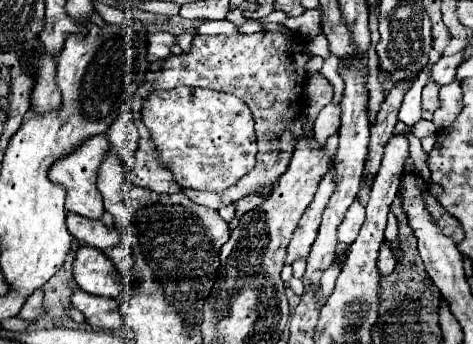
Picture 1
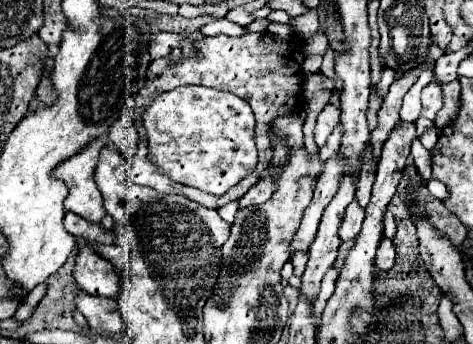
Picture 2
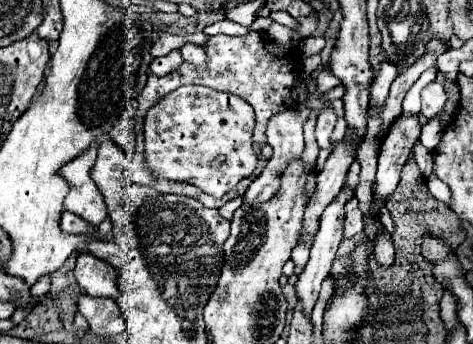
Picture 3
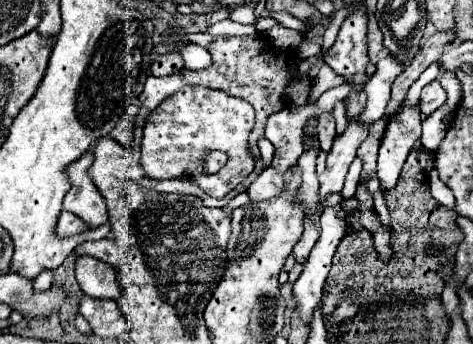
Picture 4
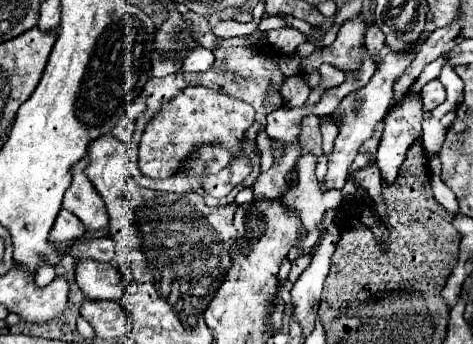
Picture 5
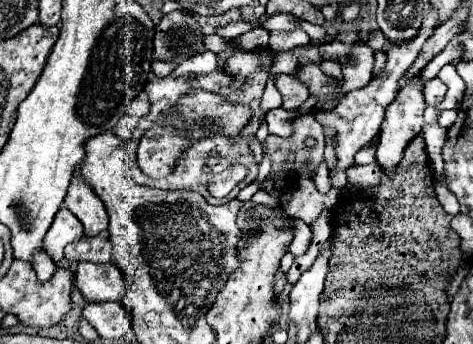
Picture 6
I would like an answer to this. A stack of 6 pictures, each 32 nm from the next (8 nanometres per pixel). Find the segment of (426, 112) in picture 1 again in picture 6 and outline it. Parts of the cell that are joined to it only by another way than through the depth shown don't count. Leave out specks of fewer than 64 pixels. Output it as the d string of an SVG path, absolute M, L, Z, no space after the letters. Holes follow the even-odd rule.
M432 78L426 82L424 88L426 104L440 104L444 100L444 94L446 94L446 84L440 78Z

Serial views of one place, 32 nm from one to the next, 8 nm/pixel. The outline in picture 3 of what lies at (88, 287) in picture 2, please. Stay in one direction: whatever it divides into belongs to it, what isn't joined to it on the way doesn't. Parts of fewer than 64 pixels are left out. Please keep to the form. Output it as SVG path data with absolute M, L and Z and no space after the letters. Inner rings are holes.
M82 252L76 260L74 276L84 294L96 298L120 298L120 274L108 262Z

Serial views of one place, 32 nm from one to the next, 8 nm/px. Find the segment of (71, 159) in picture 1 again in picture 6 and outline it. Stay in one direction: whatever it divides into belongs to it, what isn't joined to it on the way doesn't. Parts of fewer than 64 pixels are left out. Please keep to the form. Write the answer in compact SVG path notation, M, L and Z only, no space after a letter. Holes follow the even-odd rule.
M76 168L68 194L64 198L64 206L82 222L84 236L100 236L108 230L108 214L102 200L92 192L90 186L84 184L80 172Z

